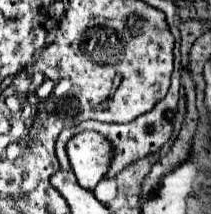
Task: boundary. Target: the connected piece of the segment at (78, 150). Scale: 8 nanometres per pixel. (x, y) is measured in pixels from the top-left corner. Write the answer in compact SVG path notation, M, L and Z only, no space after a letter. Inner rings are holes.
M84 131L68 141L68 157L78 183L84 189L94 189L108 173L114 159L114 149L108 139L96 131Z

